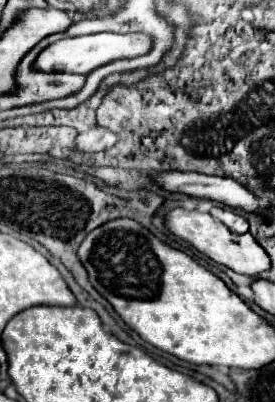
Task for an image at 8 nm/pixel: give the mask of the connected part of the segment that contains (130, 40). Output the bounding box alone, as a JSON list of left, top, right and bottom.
[33,34,151,74]

